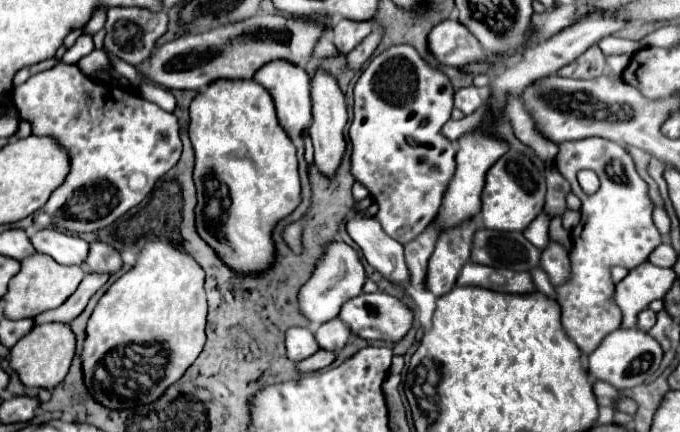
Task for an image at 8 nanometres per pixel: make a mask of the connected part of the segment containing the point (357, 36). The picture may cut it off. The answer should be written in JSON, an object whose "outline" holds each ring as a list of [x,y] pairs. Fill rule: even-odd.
{"outline":[[[340,20],[334,26],[334,44],[340,54],[348,54],[354,50],[370,32],[374,22],[354,22],[354,20]]]}

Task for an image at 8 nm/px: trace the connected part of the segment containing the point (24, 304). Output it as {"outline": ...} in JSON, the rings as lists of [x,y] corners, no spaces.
{"outline":[[[34,254],[30,260],[22,262],[20,272],[10,280],[8,292],[4,296],[4,314],[2,318],[8,320],[22,320],[22,318],[36,318],[38,314],[58,308],[68,296],[72,296],[78,288],[78,284],[84,278],[84,270],[80,266],[60,266],[54,264],[48,256]]]}

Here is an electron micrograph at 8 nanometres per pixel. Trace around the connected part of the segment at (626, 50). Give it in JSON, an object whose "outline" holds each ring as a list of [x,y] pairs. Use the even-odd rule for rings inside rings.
{"outline":[[[608,36],[608,38],[600,40],[598,46],[602,48],[602,52],[604,52],[606,56],[612,56],[612,54],[626,54],[626,56],[632,56],[634,52],[638,52],[638,50],[642,48],[640,42],[622,40],[622,38],[616,38],[616,36]]]}

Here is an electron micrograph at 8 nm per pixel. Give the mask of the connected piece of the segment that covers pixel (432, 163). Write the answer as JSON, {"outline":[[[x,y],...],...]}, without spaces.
{"outline":[[[392,46],[388,50],[384,50],[382,54],[378,54],[376,58],[372,58],[372,62],[366,66],[366,70],[362,72],[360,80],[356,82],[356,88],[354,88],[354,120],[350,124],[350,130],[348,130],[348,136],[350,136],[350,142],[352,142],[352,174],[358,182],[366,184],[366,188],[370,190],[370,196],[380,204],[380,212],[376,214],[382,228],[386,228],[386,234],[390,234],[392,238],[396,238],[400,244],[406,244],[410,240],[414,240],[432,220],[434,216],[438,214],[438,208],[442,204],[442,196],[448,188],[448,182],[450,182],[450,176],[454,174],[454,156],[456,156],[456,146],[450,142],[450,140],[444,140],[444,136],[440,134],[440,128],[446,120],[450,120],[450,112],[452,112],[452,86],[448,82],[448,78],[440,72],[440,70],[434,70],[430,68],[422,58],[420,54],[412,48],[412,46]]]}

